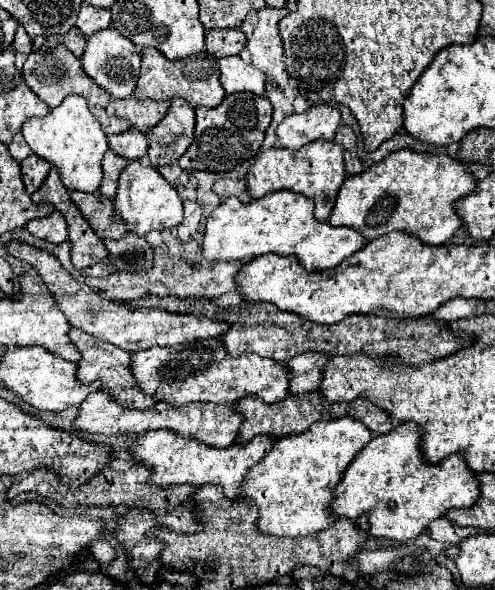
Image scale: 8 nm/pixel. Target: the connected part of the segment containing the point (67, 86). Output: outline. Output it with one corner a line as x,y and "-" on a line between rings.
58,45
58,47
54,47
54,49
46,49
46,47
34,49
34,51
28,55
22,73
24,73
24,79
26,79
28,87
30,87
44,103
48,103
50,109
58,107
66,95
76,93
76,95
82,95
82,97
88,101
90,111
92,111
94,117
102,123
102,131
104,131
106,135
114,135
114,133
122,133
122,131
130,129
128,119
122,119
122,117
108,117
106,105
110,103
110,95
108,95
100,85
96,85
96,83
92,81
92,77
88,77
88,75
84,73
80,59
74,57
64,45

